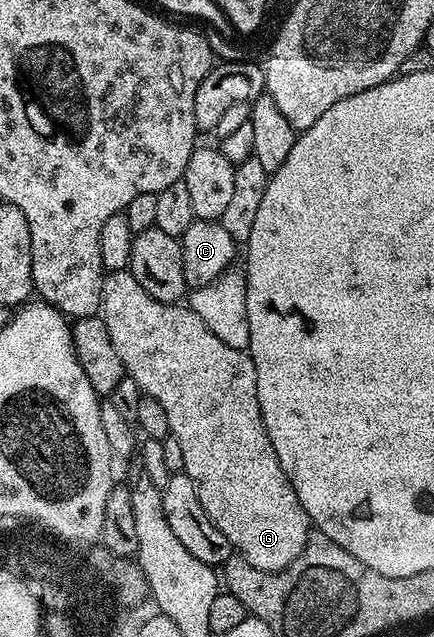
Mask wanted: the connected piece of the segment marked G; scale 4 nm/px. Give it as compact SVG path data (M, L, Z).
M127 270L110 272L105 275L99 315L106 322L106 331L110 333L110 342L114 342L114 350L118 350L118 358L122 358L122 366L126 375L134 378L134 382L138 382L143 395L154 398L154 402L158 402L158 406L162 406L162 410L166 410L169 433L174 438L178 438L178 447L182 449L183 475L188 476L194 482L194 486L198 490L198 502L202 502L202 510L206 510L210 522L214 526L218 526L218 530L222 530L228 543L239 555L243 556L245 562L250 566L263 572L281 572L282 569L288 568L290 562L294 562L294 558L298 558L298 554L302 554L302 550L306 546L310 535L310 521L306 510L302 510L302 502L298 502L298 494L294 494L294 490L278 462L278 454L274 454L270 434L266 434L266 426L262 422L262 410L258 406L258 378L251 356L243 348L226 346L226 342L222 342L222 338L218 338L218 334L214 334L210 330L210 326L206 326L206 322L202 322L202 318L198 318L198 314L194 314L192 307L185 306L180 302L167 304L158 302L158 298L150 298L150 294L146 294L146 290L142 290L142 286L138 286L132 273Z

